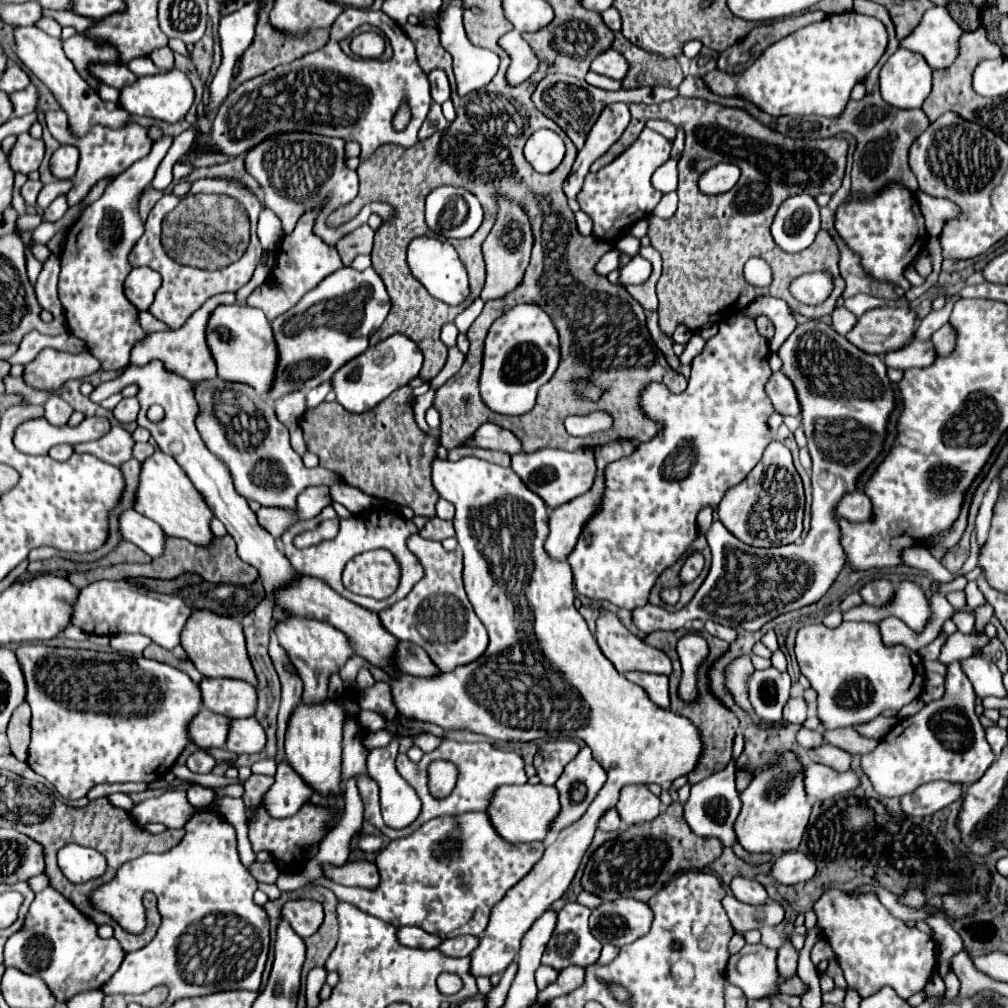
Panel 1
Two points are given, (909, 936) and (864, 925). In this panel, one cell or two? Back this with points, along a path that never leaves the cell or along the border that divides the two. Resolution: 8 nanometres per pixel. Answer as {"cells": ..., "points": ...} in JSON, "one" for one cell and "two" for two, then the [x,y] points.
{"cells":"one","points":[[893,922]]}

